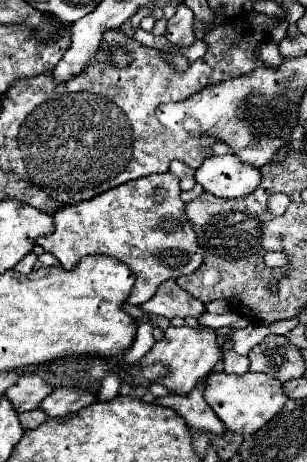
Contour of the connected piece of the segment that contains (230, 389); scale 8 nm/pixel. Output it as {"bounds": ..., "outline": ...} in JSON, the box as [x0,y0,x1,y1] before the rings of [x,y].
{"bounds":[205,373,289,435],"outline":[[[209,373],[205,387],[205,401],[225,423],[225,427],[237,435],[253,435],[265,427],[289,399],[283,391],[283,385],[277,379],[267,377],[265,373],[245,373],[245,375],[227,375],[227,373]]]}

